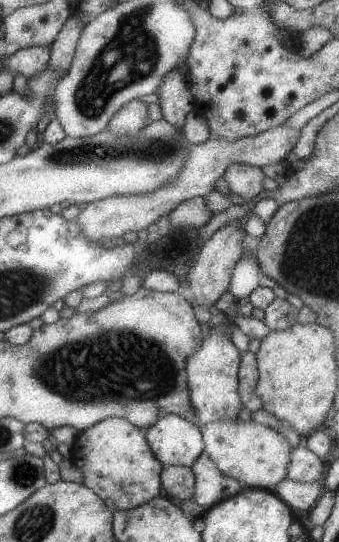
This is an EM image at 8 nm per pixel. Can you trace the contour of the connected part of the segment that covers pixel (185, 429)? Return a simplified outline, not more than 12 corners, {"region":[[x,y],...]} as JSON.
{"region":[[160,417],[147,439],[164,466],[191,467],[206,451],[201,427]]}

